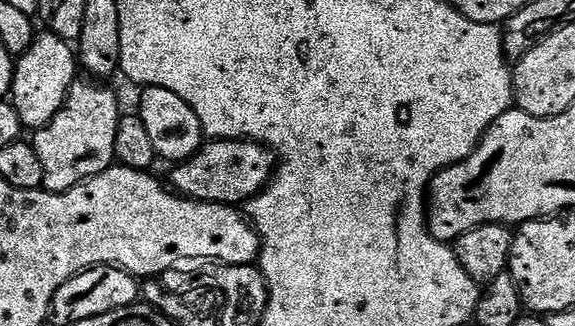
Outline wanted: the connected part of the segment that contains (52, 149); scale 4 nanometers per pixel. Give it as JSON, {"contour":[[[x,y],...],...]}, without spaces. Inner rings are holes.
{"contour":[[[76,80],[72,84],[69,96],[64,100],[64,108],[56,112],[56,116],[44,128],[33,131],[32,145],[36,156],[40,156],[40,165],[44,168],[43,187],[59,194],[65,190],[76,188],[80,183],[94,178],[100,172],[115,165],[114,149],[116,148],[116,128],[120,117],[118,98],[109,90],[109,85],[99,84],[94,80]]]}

